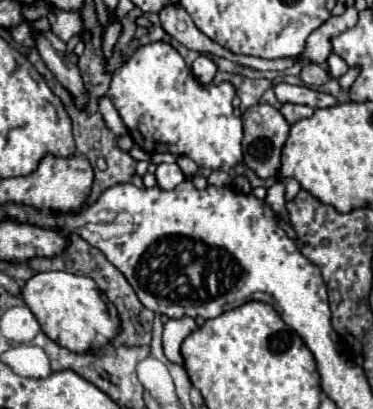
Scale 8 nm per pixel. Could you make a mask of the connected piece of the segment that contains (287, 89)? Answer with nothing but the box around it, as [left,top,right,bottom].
[275,83,337,109]

